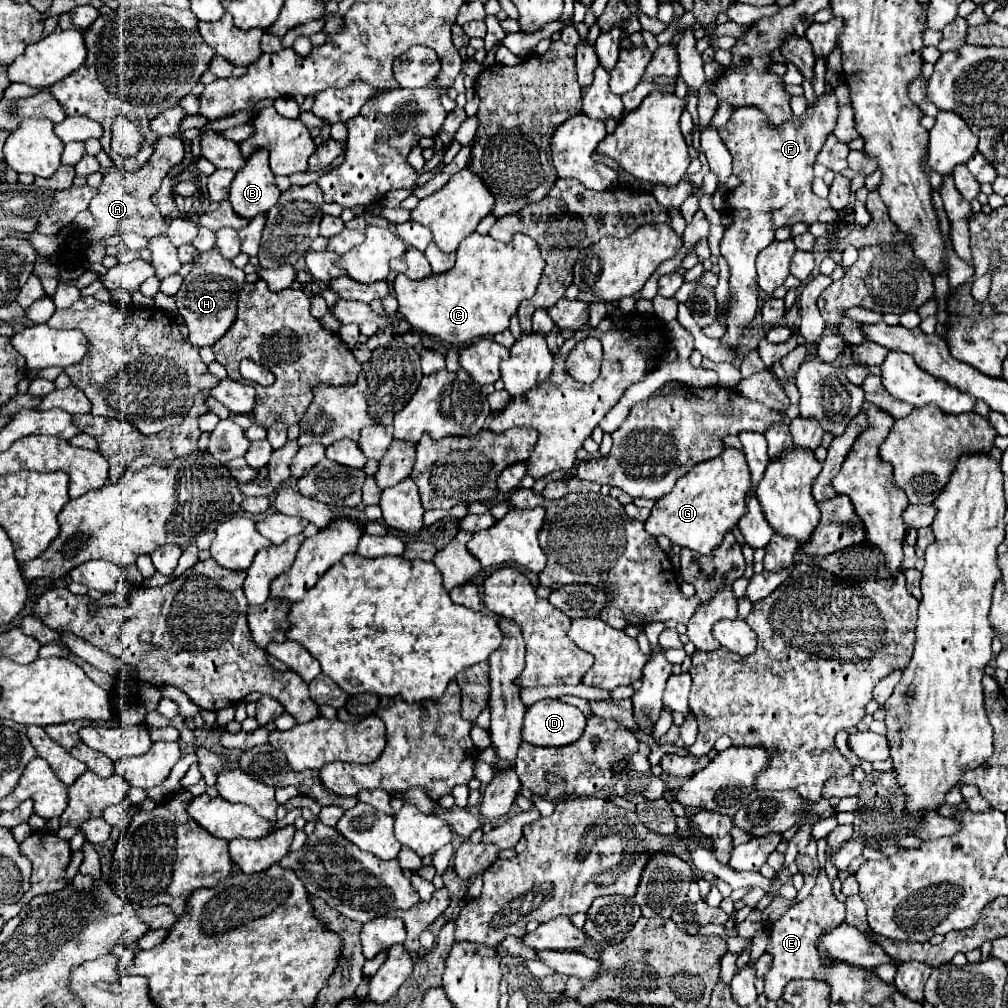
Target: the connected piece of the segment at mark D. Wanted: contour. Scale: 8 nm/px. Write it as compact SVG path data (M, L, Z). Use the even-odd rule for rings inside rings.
M559 699L533 703L525 713L523 739L541 747L563 747L575 743L587 725L587 717Z

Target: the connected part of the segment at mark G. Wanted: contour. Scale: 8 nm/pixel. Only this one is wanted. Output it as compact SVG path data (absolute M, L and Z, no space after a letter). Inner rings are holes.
M725 447L719 457L695 465L691 473L677 481L675 489L667 497L655 501L655 507L645 521L645 529L651 533L651 537L665 535L679 547L709 555L715 547L719 547L723 535L731 531L745 513L745 495L749 487L751 473L745 455L735 447Z

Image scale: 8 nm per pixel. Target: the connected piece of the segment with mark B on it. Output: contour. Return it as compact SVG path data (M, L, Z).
M255 151L245 167L235 175L231 183L229 201L233 211L243 219L253 219L267 213L279 199L279 189L275 187L275 177L269 169L267 151Z

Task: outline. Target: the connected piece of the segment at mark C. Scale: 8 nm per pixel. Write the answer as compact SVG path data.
M471 233L461 241L453 269L421 281L409 279L403 273L395 277L393 291L399 303L397 311L419 331L419 335L429 335L443 343L459 345L475 337L493 337L509 327L519 303L535 295L543 267L545 261L539 245L523 233L515 233L509 243Z

